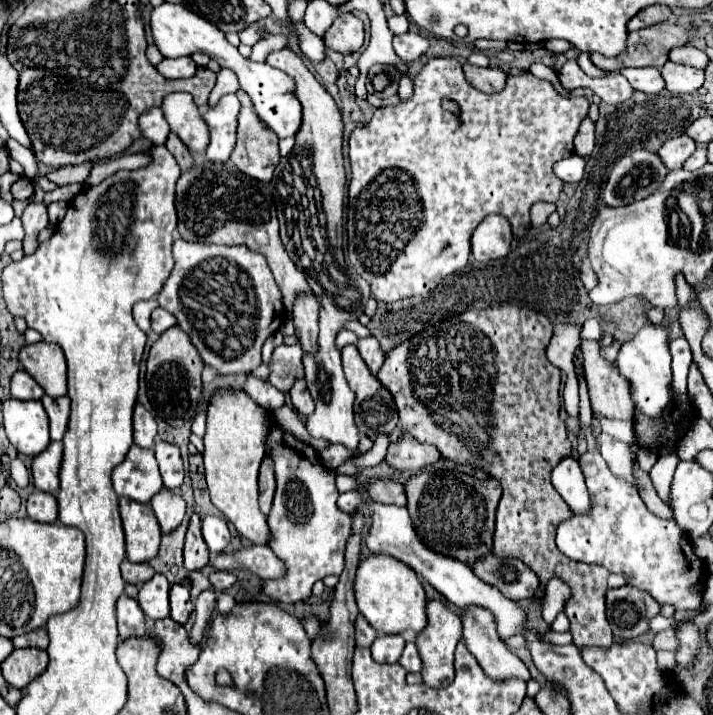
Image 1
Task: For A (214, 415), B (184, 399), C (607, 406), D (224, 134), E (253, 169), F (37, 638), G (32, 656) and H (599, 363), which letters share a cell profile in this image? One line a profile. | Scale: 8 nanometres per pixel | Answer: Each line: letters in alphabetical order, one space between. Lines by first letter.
A
B
C H
D
E
F
G

